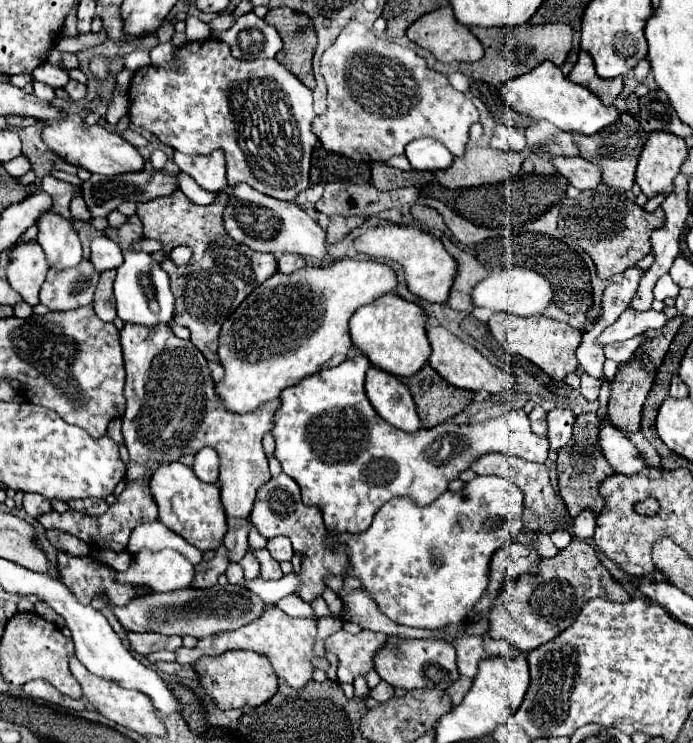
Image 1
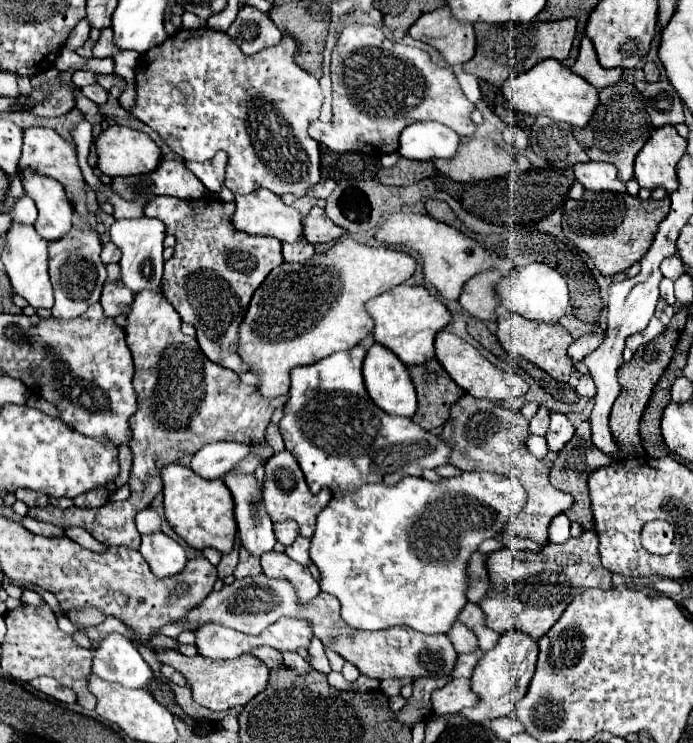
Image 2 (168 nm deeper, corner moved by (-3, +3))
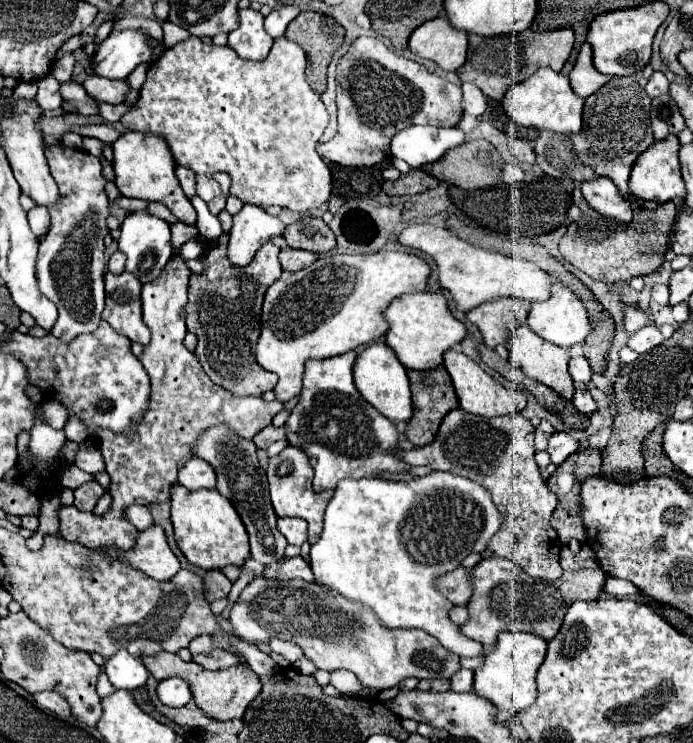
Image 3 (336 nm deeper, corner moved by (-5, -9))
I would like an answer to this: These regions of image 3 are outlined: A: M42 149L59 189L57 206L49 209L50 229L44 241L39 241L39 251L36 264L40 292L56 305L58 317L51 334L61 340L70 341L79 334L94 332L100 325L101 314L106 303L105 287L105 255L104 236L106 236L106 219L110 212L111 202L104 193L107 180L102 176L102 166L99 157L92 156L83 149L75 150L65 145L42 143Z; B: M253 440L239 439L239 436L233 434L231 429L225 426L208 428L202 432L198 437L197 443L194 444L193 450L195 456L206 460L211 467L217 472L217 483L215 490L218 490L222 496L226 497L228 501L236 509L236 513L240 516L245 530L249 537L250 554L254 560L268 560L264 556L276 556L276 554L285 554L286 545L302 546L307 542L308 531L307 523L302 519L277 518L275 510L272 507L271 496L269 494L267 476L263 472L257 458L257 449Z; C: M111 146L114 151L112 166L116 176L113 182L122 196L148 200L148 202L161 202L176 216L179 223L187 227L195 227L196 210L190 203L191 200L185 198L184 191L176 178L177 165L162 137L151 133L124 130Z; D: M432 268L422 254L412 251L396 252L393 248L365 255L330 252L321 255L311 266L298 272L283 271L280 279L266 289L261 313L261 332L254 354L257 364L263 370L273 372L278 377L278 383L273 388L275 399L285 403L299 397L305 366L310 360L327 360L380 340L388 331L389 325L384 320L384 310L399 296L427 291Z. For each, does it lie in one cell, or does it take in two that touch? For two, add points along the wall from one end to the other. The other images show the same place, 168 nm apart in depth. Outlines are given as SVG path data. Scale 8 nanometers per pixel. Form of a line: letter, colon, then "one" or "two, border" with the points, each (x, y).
A: one
B: two, border (277, 518), (276, 528), (287, 543)
C: one
D: one

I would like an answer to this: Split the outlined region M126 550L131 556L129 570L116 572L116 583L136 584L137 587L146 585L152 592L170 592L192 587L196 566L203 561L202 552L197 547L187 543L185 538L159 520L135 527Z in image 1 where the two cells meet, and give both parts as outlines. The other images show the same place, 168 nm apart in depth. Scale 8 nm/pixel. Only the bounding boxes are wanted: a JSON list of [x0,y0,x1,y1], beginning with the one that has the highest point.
[[126,520,203,566],[116,549,196,592]]

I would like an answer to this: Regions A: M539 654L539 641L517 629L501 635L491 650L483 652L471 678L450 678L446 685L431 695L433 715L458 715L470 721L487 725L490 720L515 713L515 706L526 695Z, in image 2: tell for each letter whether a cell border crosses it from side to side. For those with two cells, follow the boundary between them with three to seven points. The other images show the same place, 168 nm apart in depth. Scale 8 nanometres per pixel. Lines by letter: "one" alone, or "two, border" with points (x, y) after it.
A: two, border (469, 678), (471, 690), (478, 697), (478, 701), (475, 705), (465, 707), (458, 713)

